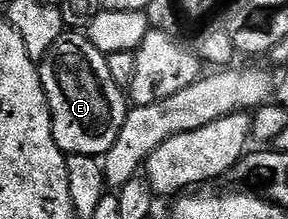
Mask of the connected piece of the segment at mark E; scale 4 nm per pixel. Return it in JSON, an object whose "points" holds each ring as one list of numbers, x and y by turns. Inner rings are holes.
{"points":[[78,31,63,33,52,51,40,63,42,86,50,104,52,131,63,153,101,158,116,143,128,112,128,97,123,86,112,79,106,54,101,53]]}

